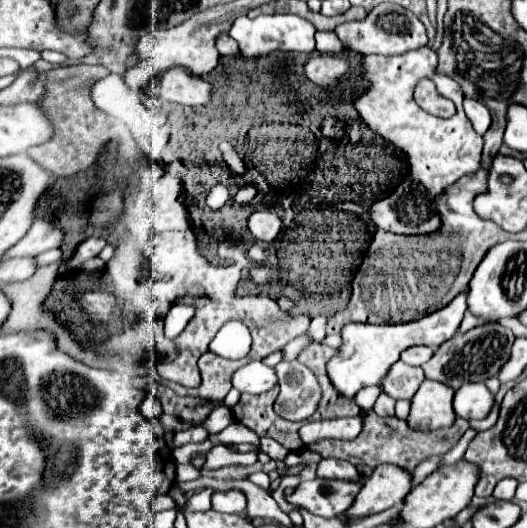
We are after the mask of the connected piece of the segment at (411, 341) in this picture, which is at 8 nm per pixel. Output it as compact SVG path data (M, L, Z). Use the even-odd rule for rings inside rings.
M468 293L456 295L442 311L434 311L422 319L400 323L400 325L362 325L350 323L342 329L344 345L336 357L328 361L328 377L344 397L354 397L362 387L382 383L384 375L390 371L394 361L400 359L400 353L414 345L428 345L432 349L440 347L444 341L452 339L462 323L466 311Z

